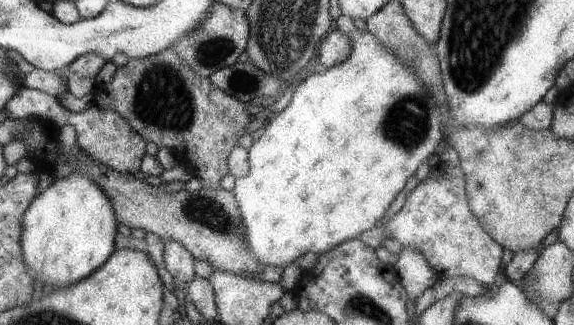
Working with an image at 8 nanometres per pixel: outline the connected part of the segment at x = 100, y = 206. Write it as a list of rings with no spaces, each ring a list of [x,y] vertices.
[[[73,173],[65,179],[55,179],[27,207],[21,227],[23,263],[27,265],[27,269],[35,273],[35,280],[41,279],[45,285],[70,284],[91,275],[97,267],[107,261],[109,255],[116,249],[118,232],[119,221],[115,217],[113,203],[107,197],[105,189],[99,185],[99,181],[95,181],[95,177],[89,177],[89,175]]]

